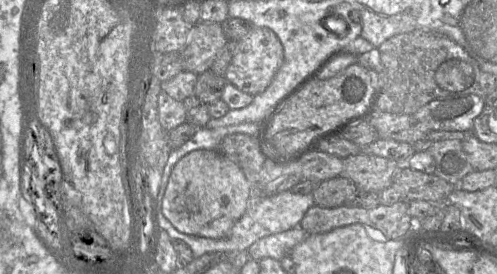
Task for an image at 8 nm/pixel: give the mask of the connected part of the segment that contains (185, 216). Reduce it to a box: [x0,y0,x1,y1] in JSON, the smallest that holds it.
[161,149,250,239]

